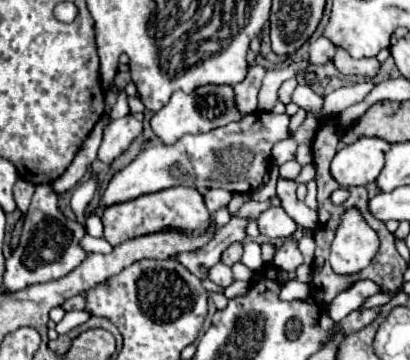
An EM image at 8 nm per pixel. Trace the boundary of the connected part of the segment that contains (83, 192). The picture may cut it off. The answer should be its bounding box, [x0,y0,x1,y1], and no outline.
[71,174,99,224]

